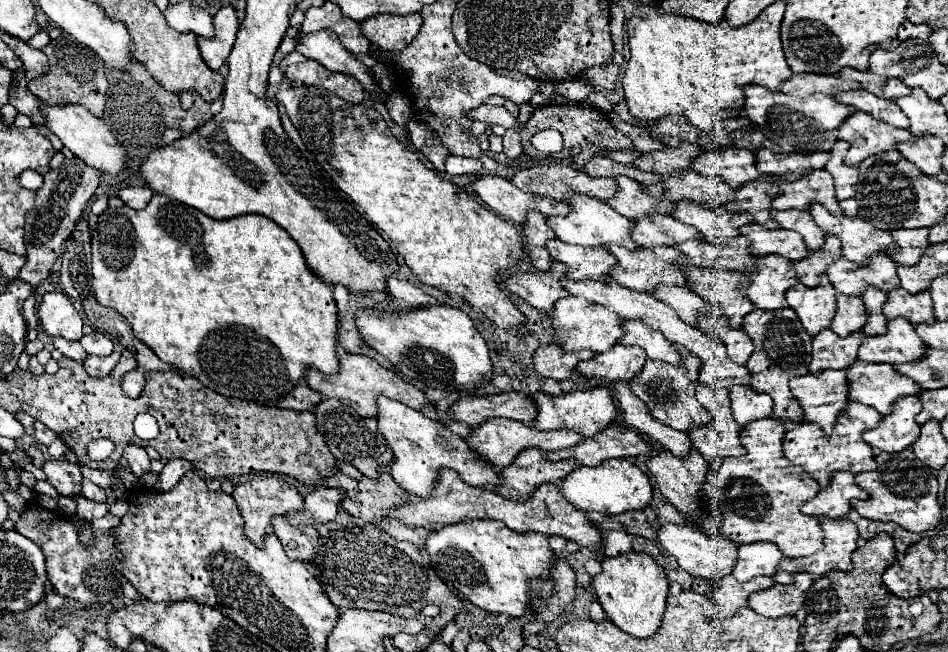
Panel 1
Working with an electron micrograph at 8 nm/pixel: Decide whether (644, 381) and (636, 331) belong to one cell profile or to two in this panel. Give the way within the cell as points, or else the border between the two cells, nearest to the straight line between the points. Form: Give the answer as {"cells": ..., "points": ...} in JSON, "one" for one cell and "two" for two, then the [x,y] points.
{"cells":"two","points":[[648,359],[663,360],[663,362],[668,362],[669,364],[679,365],[681,357],[679,351],[672,345],[672,343]]}

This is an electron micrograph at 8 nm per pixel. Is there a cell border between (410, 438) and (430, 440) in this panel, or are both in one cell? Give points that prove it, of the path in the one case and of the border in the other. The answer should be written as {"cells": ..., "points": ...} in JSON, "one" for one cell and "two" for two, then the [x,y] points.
{"cells":"one","points":[[420,433]]}

